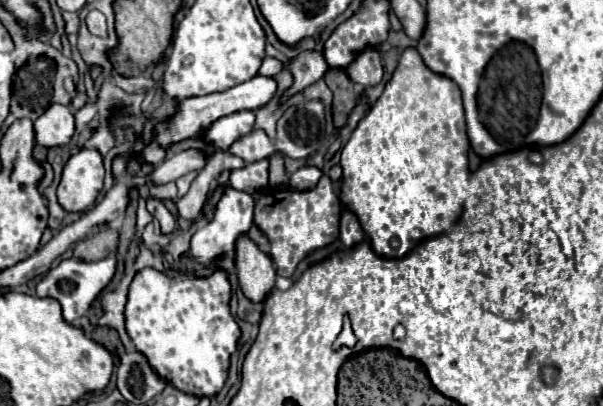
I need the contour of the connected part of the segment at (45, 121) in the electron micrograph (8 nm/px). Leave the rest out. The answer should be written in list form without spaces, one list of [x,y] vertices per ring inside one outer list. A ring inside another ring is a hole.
[[[50,105],[34,121],[34,137],[42,147],[64,147],[74,135],[74,115],[66,105]]]

